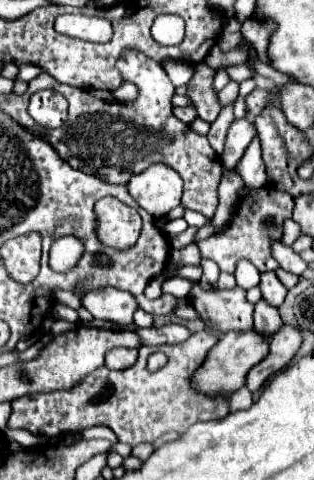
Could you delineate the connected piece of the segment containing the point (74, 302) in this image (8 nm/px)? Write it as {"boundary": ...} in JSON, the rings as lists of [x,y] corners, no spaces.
{"boundary":[[[55,290],[53,295],[58,302],[63,303],[76,311],[82,306],[80,297],[69,291]]]}

